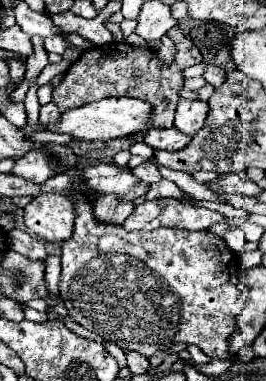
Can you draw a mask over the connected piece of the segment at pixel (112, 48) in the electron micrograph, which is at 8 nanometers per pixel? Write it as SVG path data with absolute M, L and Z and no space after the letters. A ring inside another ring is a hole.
M179 25L169 29L167 37L175 43L175 59L169 65L163 65L155 49L133 47L129 43L109 43L85 51L65 73L61 85L53 91L53 101L60 113L81 107L89 101L99 101L101 97L133 97L149 101L153 105L153 125L151 127L173 127L175 107L179 103L179 91L183 89L183 69L203 61L199 49L181 33Z

